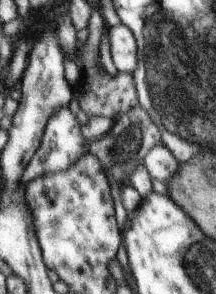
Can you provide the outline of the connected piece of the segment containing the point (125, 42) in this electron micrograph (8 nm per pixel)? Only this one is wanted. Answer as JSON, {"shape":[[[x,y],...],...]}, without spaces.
{"shape":[[[121,24],[109,28],[110,53],[118,72],[135,72],[138,63],[138,44],[130,28]]]}

